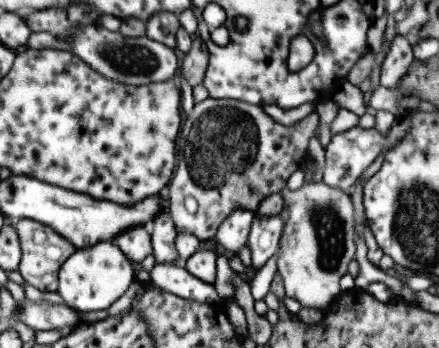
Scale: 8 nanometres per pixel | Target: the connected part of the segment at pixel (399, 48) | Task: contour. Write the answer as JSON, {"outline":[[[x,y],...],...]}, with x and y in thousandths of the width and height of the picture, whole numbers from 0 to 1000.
{"outline":[[[902,98],[868,187],[863,233],[872,250],[882,250],[882,256],[907,253],[923,204],[929,201],[938,172],[945,170],[938,135],[941,124],[932,103]]]}

